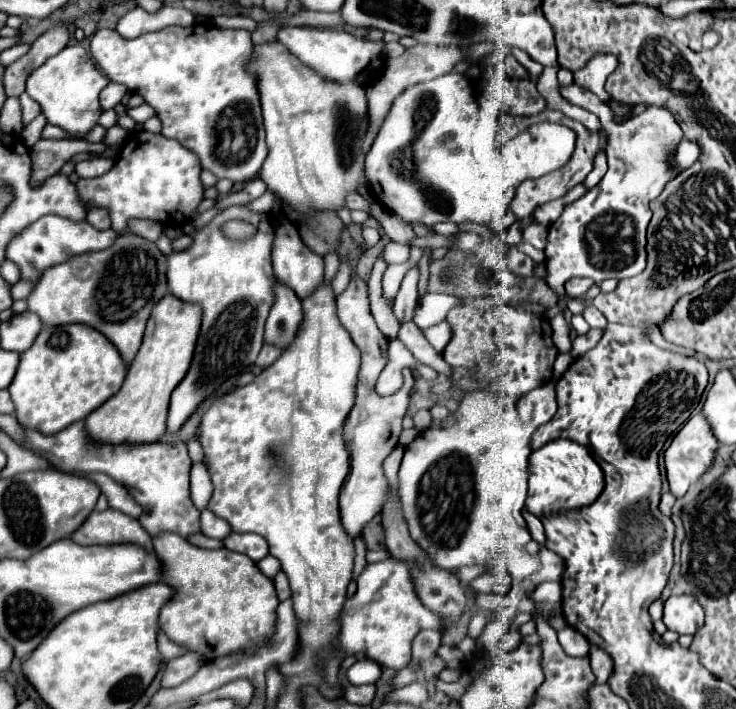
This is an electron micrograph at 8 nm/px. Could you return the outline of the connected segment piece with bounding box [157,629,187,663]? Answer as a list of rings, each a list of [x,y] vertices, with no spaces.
[[[159,629],[157,635],[158,650],[163,656],[163,660],[167,663],[175,657],[184,655],[187,650],[177,644],[171,643],[165,633]]]

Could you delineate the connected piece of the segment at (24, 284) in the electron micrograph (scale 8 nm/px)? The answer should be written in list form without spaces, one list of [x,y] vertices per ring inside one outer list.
[[[19,280],[16,284],[12,285],[11,296],[13,300],[26,299],[33,290],[34,285],[27,280]]]

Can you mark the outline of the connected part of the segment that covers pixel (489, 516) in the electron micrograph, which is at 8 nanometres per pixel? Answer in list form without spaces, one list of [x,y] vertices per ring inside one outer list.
[[[554,382],[524,394],[516,408],[508,408],[498,392],[494,393],[502,400],[494,400],[484,387],[473,391],[460,402],[454,426],[424,430],[406,446],[398,472],[402,512],[412,540],[428,552],[438,568],[502,566],[520,582],[536,574],[542,566],[538,556],[530,556],[524,548],[532,538],[521,511],[530,475],[530,437],[558,410]]]

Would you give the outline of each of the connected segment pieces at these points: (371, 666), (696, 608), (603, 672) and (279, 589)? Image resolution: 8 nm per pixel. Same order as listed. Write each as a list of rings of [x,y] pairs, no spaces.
[[[358,660],[346,670],[346,678],[350,680],[350,684],[356,686],[375,684],[381,674],[382,668],[380,668],[380,664],[372,662],[372,660]]]
[[[690,594],[670,596],[664,602],[664,624],[678,634],[694,634],[704,624],[704,610]]]
[[[590,646],[590,664],[592,664],[592,670],[596,674],[596,682],[608,682],[608,678],[612,676],[614,672],[614,662],[612,658],[598,646]]]
[[[280,571],[273,579],[275,590],[280,601],[291,598],[292,592],[289,585],[289,580],[283,571]]]

